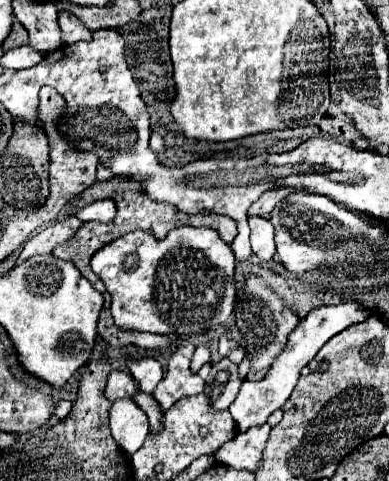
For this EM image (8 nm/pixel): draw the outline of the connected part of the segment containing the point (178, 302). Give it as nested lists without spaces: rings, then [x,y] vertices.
[[[183,225],[171,229],[161,241],[149,231],[137,229],[101,247],[93,255],[91,267],[111,295],[111,315],[121,329],[193,335],[223,325],[241,349],[247,347],[245,335],[233,319],[235,257],[213,229]]]

